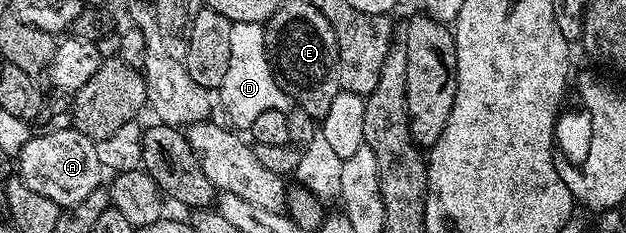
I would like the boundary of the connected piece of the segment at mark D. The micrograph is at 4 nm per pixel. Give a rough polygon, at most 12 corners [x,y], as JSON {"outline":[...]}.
{"outline":[[233,21],[218,101],[240,131],[294,102],[261,22]]}

